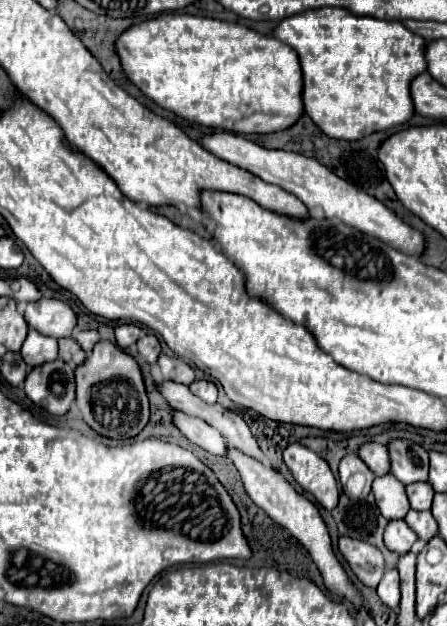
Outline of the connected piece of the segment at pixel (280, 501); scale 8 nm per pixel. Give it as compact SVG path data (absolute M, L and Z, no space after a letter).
M229 446L229 450L227 450L227 460L231 460L231 462L235 464L235 468L239 470L241 480L243 480L245 490L247 490L247 494L251 496L251 500L253 500L259 508L263 508L263 510L269 514L269 518L271 518L273 522L277 522L277 524L281 524L283 528L287 528L287 530L309 550L311 558L315 560L315 564L319 566L321 574L323 574L323 578L325 578L325 586L327 586L331 592L343 596L345 600L351 600L351 604L355 604L357 610L361 610L361 608L363 608L361 594L359 594L357 588L349 582L349 578L347 578L347 574L345 574L345 570L343 570L343 566L341 566L339 560L335 558L333 548L331 548L329 532L327 532L325 522L323 522L319 510L315 508L315 504L311 504L305 496L297 494L297 490L295 490L275 468L261 464L261 462L255 460L253 456L245 456L243 452L239 452L239 450L233 448L233 446Z

